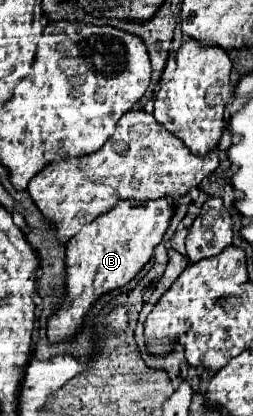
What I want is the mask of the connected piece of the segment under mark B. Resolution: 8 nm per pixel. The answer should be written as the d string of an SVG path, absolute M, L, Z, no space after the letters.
M163 196L159 200L147 200L135 206L131 200L117 202L109 212L101 214L89 224L83 224L81 232L67 242L65 270L67 270L67 294L59 310L47 322L49 342L61 342L71 338L91 304L105 292L125 286L145 262L153 256L153 248L163 240L173 216L173 198Z

